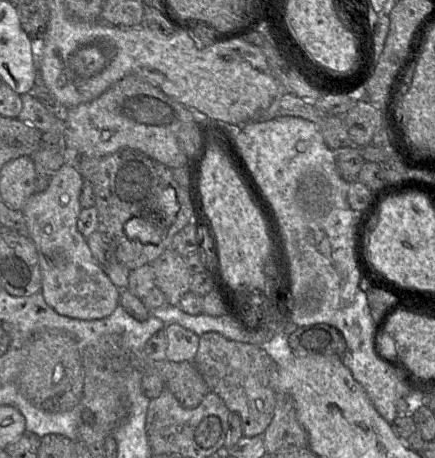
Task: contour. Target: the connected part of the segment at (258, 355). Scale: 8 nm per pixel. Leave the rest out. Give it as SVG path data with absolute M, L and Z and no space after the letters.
M217 332L200 336L193 362L208 388L239 414L245 437L262 436L270 425L275 409L276 392L270 387L271 372L278 366L260 345L230 340Z

